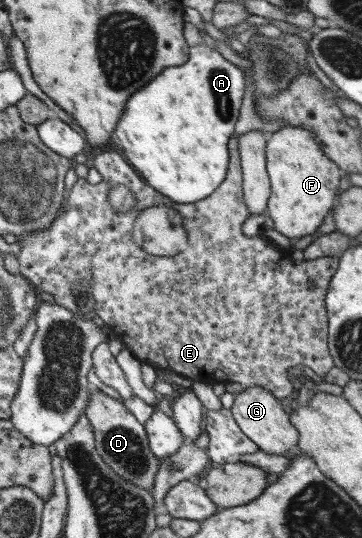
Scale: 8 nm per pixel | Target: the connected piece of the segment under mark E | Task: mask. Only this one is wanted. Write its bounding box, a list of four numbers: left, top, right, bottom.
[17,138,339,399]

